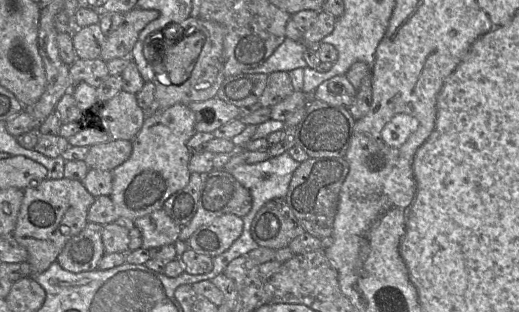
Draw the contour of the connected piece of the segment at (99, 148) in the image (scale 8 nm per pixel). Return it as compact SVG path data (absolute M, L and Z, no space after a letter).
M111 139L89 147L84 161L90 168L113 171L131 156L132 149L132 141Z

